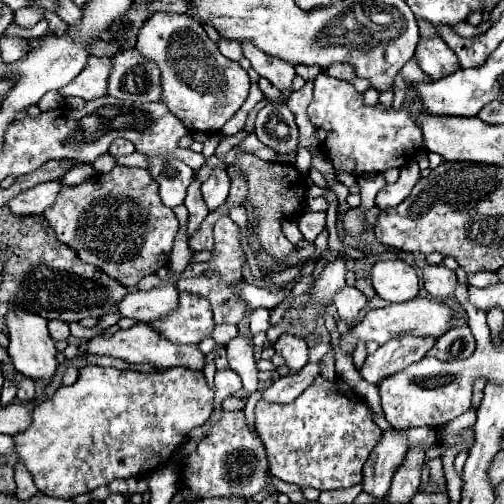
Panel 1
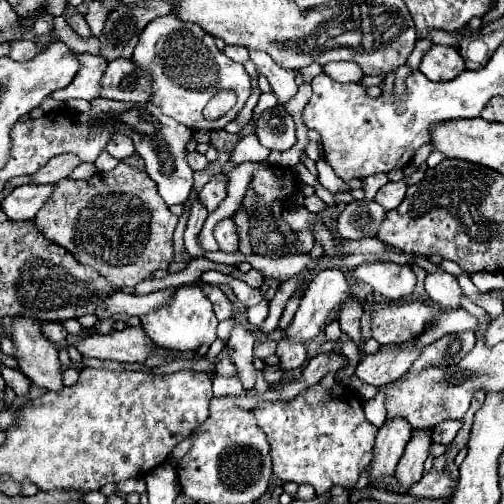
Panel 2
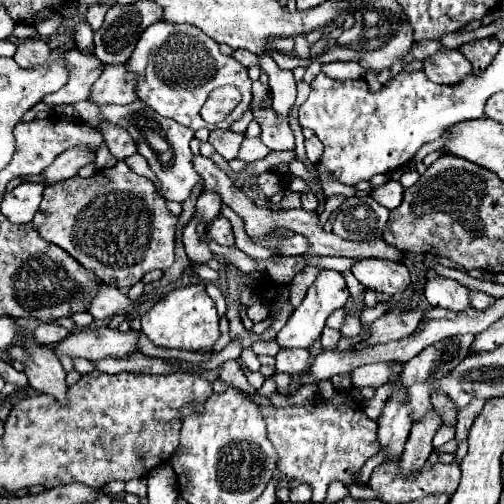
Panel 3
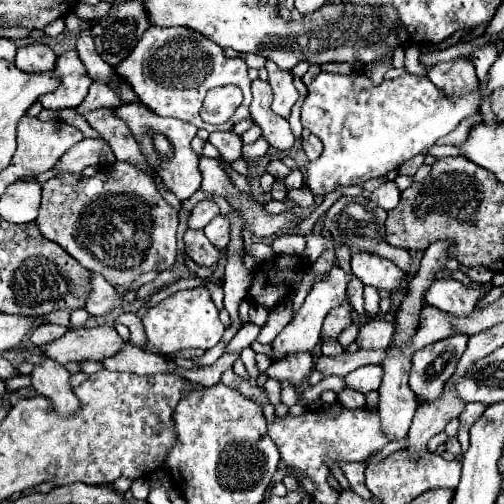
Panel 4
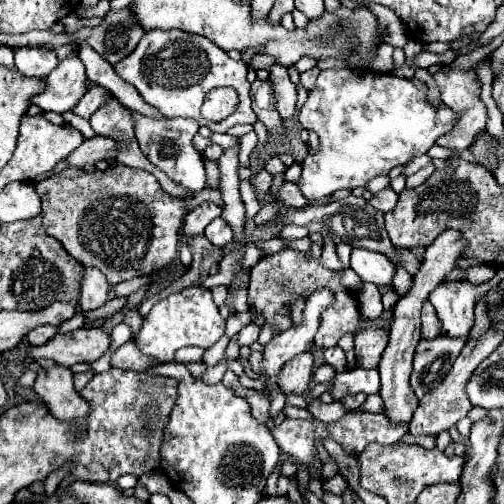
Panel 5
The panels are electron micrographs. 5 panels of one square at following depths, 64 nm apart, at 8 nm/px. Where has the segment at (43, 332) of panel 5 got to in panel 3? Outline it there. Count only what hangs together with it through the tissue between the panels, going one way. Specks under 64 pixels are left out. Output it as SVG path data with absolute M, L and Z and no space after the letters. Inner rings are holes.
M44 322L40 324L36 330L34 330L34 340L38 344L44 344L44 346L52 346L52 344L58 344L60 340L64 340L68 336L68 330L54 324L54 322Z

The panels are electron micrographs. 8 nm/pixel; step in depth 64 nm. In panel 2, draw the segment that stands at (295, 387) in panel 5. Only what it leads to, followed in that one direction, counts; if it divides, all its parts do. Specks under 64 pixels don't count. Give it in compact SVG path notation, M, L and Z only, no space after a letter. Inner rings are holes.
M288 340L278 342L276 356L280 358L282 370L296 370L296 368L302 368L308 362L306 346L304 344L288 344Z

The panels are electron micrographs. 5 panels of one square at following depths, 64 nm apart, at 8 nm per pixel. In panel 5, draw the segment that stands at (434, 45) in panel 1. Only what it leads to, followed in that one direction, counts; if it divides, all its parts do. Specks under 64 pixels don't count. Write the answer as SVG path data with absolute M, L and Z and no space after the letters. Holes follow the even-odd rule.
M440 68L440 72L434 74L434 80L438 82L438 86L442 88L442 102L452 108L454 112L460 112L458 122L454 124L454 128L450 132L446 132L444 136L440 136L440 140L436 140L438 146L450 148L450 150L468 150L474 140L486 132L486 106L480 100L480 86L476 84L476 72L474 70L448 70L448 68Z

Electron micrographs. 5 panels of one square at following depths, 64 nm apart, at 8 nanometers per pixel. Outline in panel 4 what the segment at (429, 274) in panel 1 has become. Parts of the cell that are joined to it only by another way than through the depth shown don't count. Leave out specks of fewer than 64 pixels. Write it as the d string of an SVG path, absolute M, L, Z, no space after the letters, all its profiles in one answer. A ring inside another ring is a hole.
M436 280L428 292L426 302L446 314L456 318L466 318L472 314L476 302L490 290L494 284L488 282L483 288L471 288L458 280Z

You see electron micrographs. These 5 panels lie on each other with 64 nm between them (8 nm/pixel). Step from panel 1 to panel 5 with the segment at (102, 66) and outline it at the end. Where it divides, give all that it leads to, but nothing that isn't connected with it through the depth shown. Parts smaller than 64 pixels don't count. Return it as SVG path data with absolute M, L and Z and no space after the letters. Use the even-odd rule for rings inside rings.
M76 56L62 60L60 66L44 78L44 82L44 92L30 98L30 104L36 104L42 112L64 114L66 110L72 110L88 90L84 64Z

